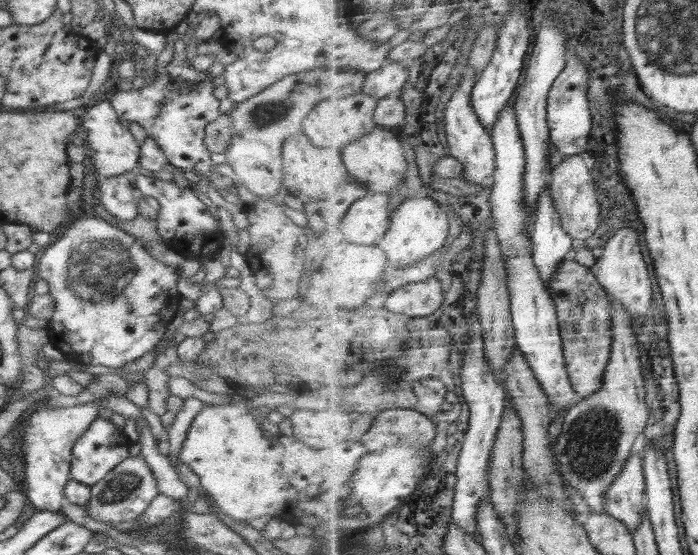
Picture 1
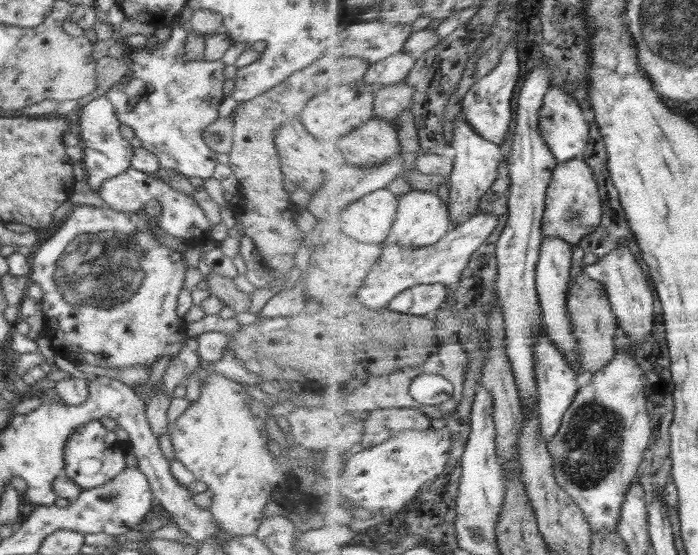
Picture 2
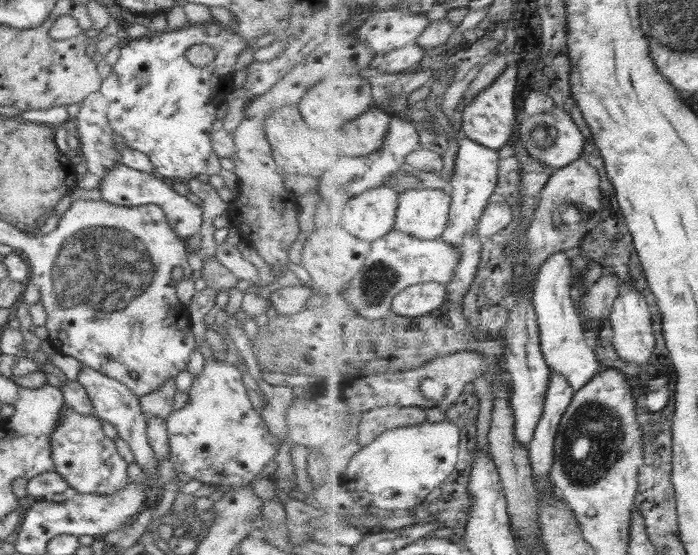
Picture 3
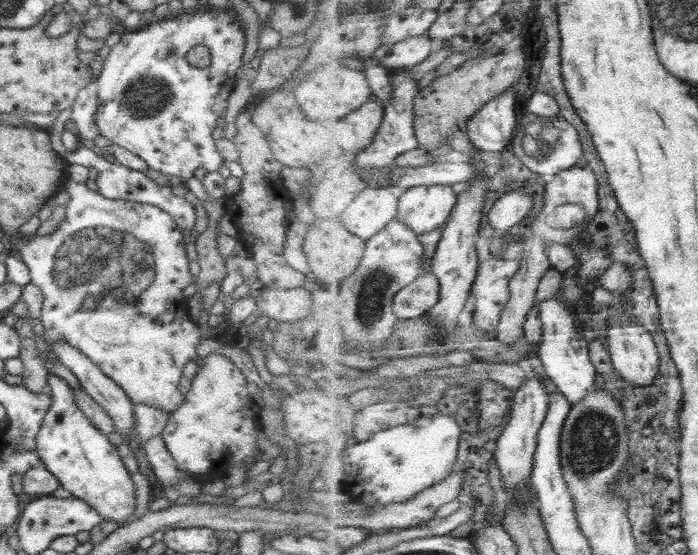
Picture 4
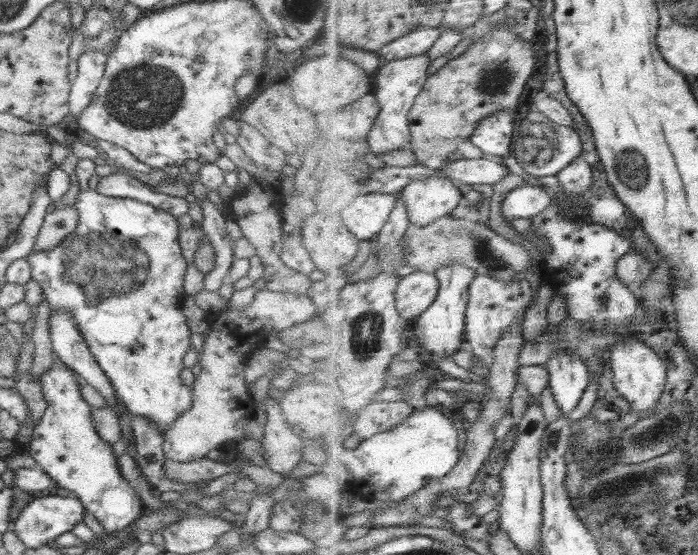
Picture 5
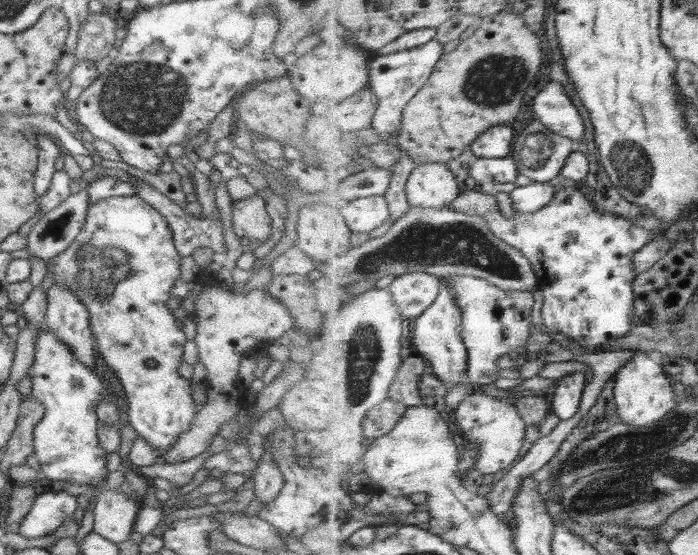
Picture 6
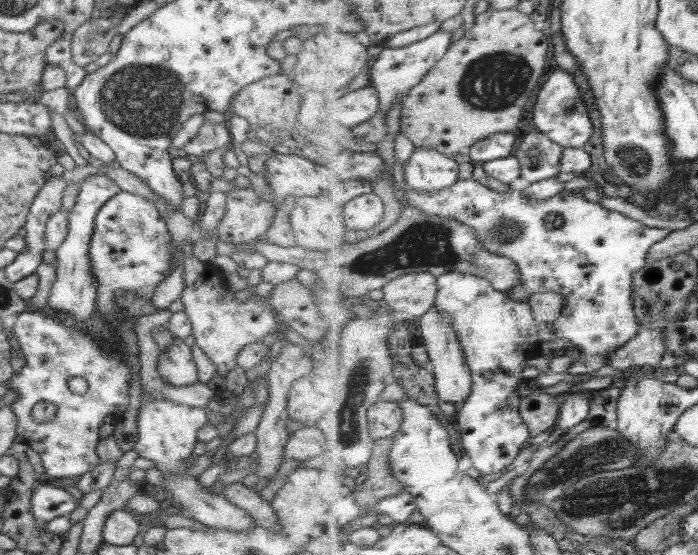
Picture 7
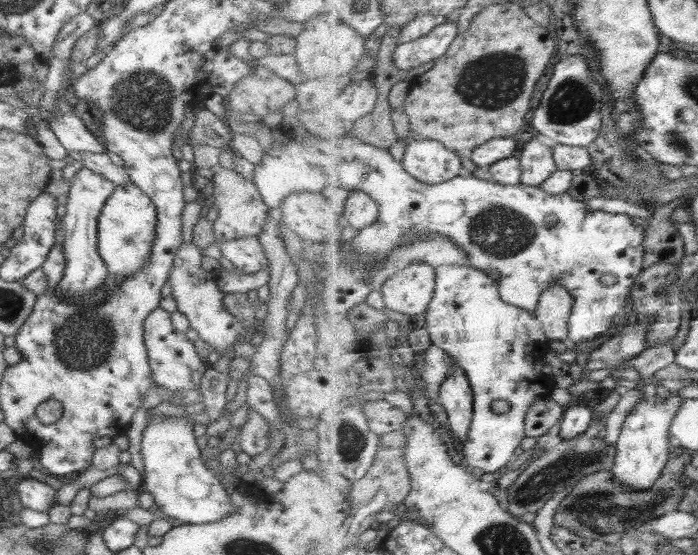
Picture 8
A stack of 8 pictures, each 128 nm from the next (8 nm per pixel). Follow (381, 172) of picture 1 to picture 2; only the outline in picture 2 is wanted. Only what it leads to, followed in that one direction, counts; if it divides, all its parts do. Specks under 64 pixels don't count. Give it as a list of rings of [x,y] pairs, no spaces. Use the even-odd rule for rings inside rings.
[[[375,117],[342,139],[346,160],[354,166],[376,168],[402,154],[398,123]]]

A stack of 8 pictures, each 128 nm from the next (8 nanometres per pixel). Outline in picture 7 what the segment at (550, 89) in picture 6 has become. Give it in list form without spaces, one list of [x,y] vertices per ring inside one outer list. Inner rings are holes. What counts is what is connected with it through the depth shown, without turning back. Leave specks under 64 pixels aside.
[[[561,69],[552,70],[550,78],[539,92],[533,114],[535,126],[562,146],[572,148],[586,146],[593,139],[595,126],[590,108],[584,100],[584,94],[570,72]]]

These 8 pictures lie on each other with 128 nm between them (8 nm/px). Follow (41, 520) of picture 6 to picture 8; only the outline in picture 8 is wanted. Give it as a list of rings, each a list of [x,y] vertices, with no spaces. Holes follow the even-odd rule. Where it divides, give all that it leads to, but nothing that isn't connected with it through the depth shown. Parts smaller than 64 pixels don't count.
[[[31,477],[22,479],[14,489],[18,491],[18,500],[25,508],[36,510],[36,512],[47,512],[56,506],[56,492],[52,486],[43,481]]]

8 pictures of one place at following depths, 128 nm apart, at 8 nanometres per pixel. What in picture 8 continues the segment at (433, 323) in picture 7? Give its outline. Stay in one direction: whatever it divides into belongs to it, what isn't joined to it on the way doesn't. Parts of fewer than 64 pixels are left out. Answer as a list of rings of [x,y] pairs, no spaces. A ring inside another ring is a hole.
[[[456,361],[454,364],[450,377],[440,386],[439,402],[449,416],[447,427],[466,446],[470,427],[474,423],[475,393],[466,370]]]

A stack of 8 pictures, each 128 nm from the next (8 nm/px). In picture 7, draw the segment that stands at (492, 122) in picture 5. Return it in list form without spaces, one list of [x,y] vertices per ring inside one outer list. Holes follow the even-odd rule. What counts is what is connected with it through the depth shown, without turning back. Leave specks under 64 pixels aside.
[[[514,131],[494,134],[480,143],[476,143],[471,148],[469,156],[482,165],[490,160],[509,157],[514,152],[518,140]]]

